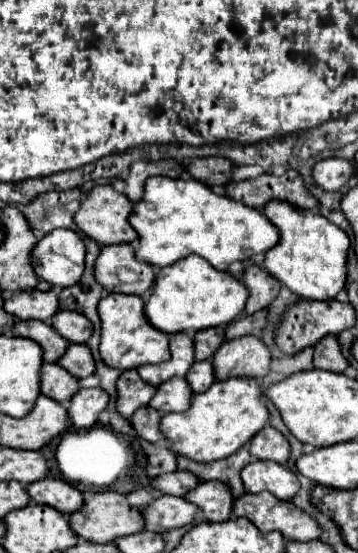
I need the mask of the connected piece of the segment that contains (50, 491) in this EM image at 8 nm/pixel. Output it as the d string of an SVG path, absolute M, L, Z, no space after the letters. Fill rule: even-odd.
M47 477L47 479L41 479L41 481L35 481L35 483L29 483L25 487L27 495L31 497L33 503L39 503L39 505L49 505L57 511L61 511L63 515L71 515L75 511L81 509L83 505L83 495L67 481L63 479L53 479L53 477Z

